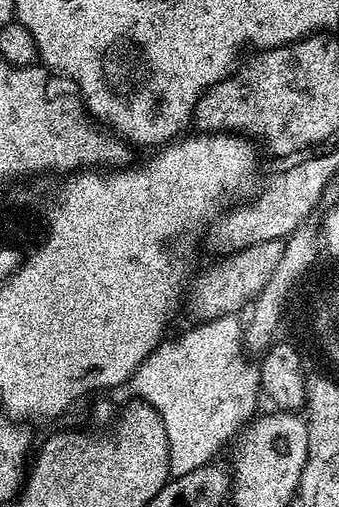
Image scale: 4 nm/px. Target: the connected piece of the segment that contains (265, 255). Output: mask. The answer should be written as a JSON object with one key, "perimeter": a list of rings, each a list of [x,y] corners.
{"perimeter":[[[283,240],[257,242],[248,248],[241,248],[224,255],[222,257],[224,260],[209,265],[196,280],[194,277],[189,284],[189,304],[191,300],[191,312],[196,316],[195,320],[202,322],[216,319],[218,316],[239,314],[243,307],[244,311],[261,294],[273,270],[277,270],[277,262],[281,262],[283,246]]]}

